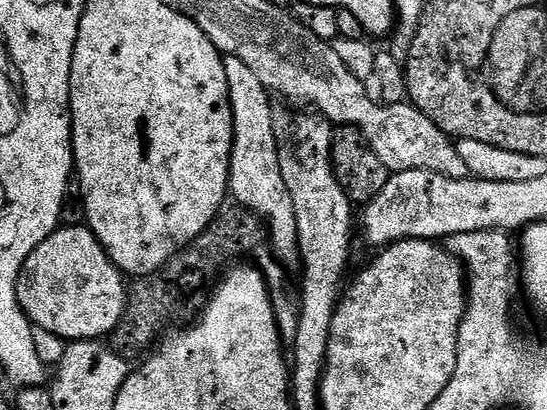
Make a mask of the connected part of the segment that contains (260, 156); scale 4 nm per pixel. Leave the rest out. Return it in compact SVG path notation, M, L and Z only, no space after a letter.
M229 57L225 59L225 68L227 69L227 85L229 86L229 100L231 101L231 113L233 114L233 148L231 149L231 165L229 166L229 189L234 199L240 206L251 209L256 215L263 220L269 229L268 242L271 244L271 250L278 259L282 261L296 260L299 255L297 245L297 226L295 225L295 205L291 205L291 193L287 193L287 184L283 181L283 173L279 173L279 157L277 156L277 138L273 132L273 112L274 104L269 104L271 100L270 92L266 91L264 85L259 81L259 77L255 77L255 73L251 73L251 69L247 69L247 65L243 65L243 61Z

